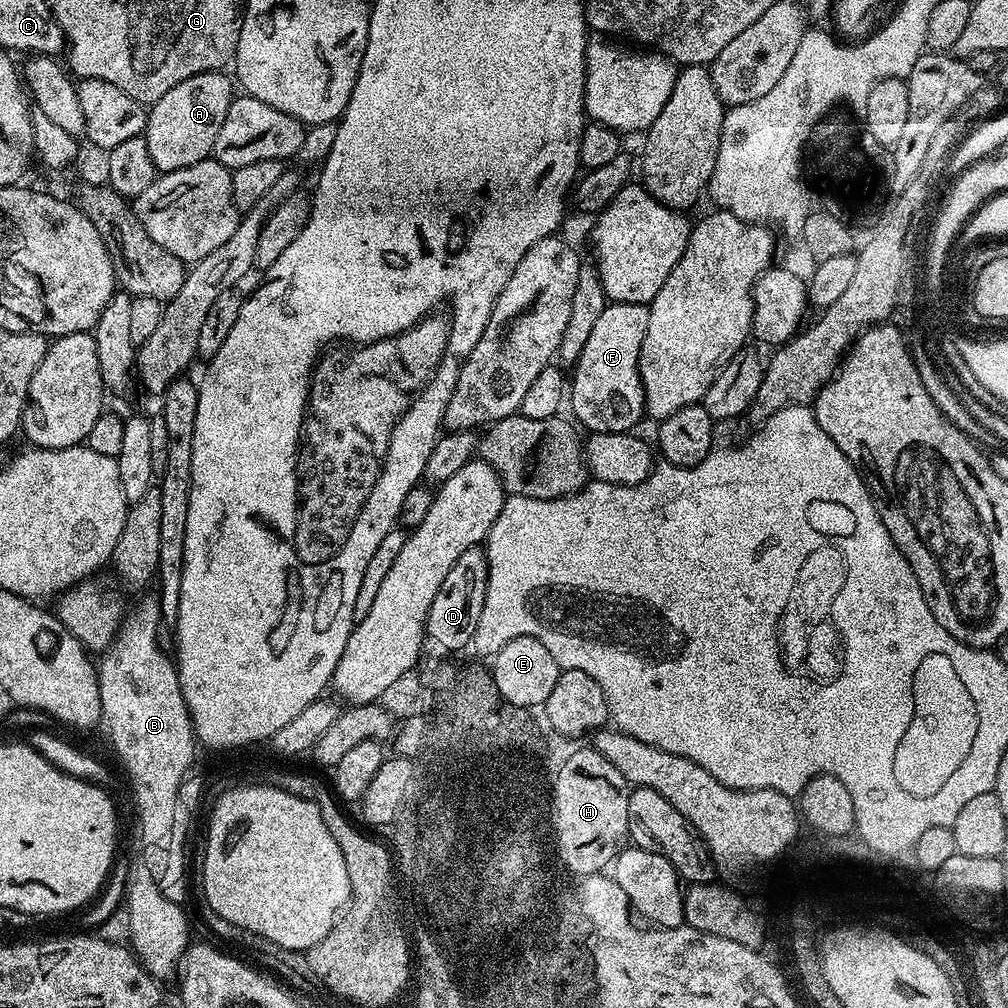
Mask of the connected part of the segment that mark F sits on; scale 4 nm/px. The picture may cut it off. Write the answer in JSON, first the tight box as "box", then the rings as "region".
{"box":[570,302,647,433],"region":[[[612,302],[602,310],[594,331],[586,346],[582,346],[580,357],[576,359],[570,372],[571,415],[578,421],[581,429],[588,428],[589,433],[632,432],[635,424],[640,419],[645,419],[644,387],[640,381],[640,351],[642,338],[646,338],[647,325],[647,304]]]}

